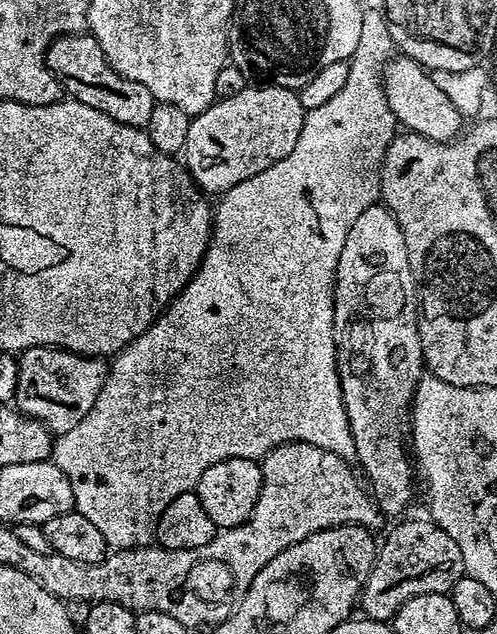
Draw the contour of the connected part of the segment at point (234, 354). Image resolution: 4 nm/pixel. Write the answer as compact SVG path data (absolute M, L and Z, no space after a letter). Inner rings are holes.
M369 23L362 30L362 38L356 47L356 55L352 57L349 63L349 77L346 79L346 86L331 98L330 102L323 103L318 109L310 109L305 111L304 121L302 122L302 134L304 140L308 140L308 136L312 136L312 132L316 132L316 128L324 128L324 132L332 132L332 176L335 178L335 204L304 204L304 172L292 172L292 156L296 156L295 150L290 150L290 154L286 154L286 158L282 158L282 162L274 162L274 166L270 166L270 170L262 170L262 174L254 174L254 178L246 178L246 182L238 182L238 186L234 186L226 193L219 197L220 201L215 201L214 211L212 213L212 237L208 240L208 248L204 251L204 260L200 264L200 269L196 271L190 278L188 285L184 287L172 300L172 303L164 309L163 312L157 316L156 321L147 328L138 338L134 338L124 347L124 349L115 356L111 357L108 364L108 373L106 374L106 382L102 386L102 391L99 392L98 398L94 401L94 406L90 406L90 414L86 414L86 418L82 418L82 422L78 422L78 426L74 426L74 430L69 432L59 433L58 439L55 441L52 449L51 459L62 470L62 474L66 474L66 478L70 478L72 489L74 490L74 502L76 503L75 511L80 512L86 518L90 518L90 523L101 532L102 538L106 538L109 549L119 550L122 548L143 548L153 543L156 535L156 527L158 526L158 518L162 514L162 510L166 510L166 506L170 506L170 502L174 502L174 498L178 498L178 494L186 494L193 491L197 482L202 478L202 474L206 474L206 470L210 470L210 466L214 466L214 462L222 462L226 458L246 458L247 460L259 461L271 448L277 448L280 444L309 444L316 446L326 452L333 452L338 456L345 458L351 457L356 451L354 446L354 438L350 430L350 422L346 418L346 410L342 402L342 392L340 390L340 371L336 368L336 343L332 337L332 315L334 314L334 290L336 289L336 271L338 270L338 258L342 258L343 239L336 236L336 214L342 208L352 208L351 210L359 210L367 208L368 205L377 203L380 194L380 163L384 160L386 154L386 146L392 141L393 136L398 132L398 121L396 115L390 110L390 106L384 97L384 85L382 83L382 65L385 63L386 55L384 51L390 48L390 37L383 27L380 28L376 24Z

